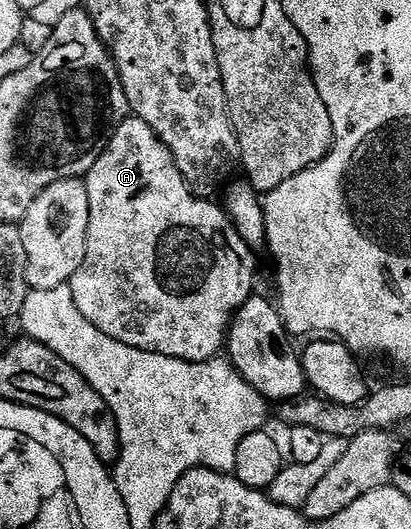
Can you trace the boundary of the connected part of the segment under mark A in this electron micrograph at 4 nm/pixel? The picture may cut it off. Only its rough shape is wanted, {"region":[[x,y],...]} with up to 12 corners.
{"region":[[145,121],[85,177],[105,337],[216,358],[255,257]]}

